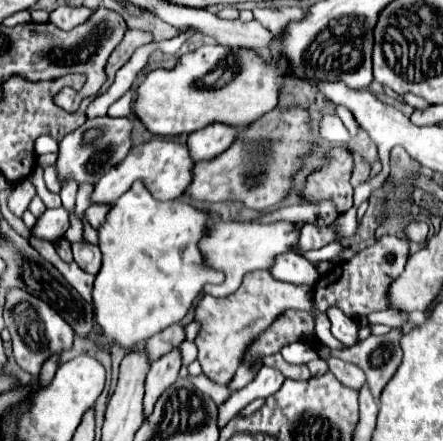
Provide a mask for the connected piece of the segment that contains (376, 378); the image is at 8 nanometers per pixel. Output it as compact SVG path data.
M391 329L387 335L375 337L369 335L367 339L355 343L355 347L347 347L343 351L333 351L341 359L355 363L367 375L367 385L375 399L393 377L401 363L401 329Z

